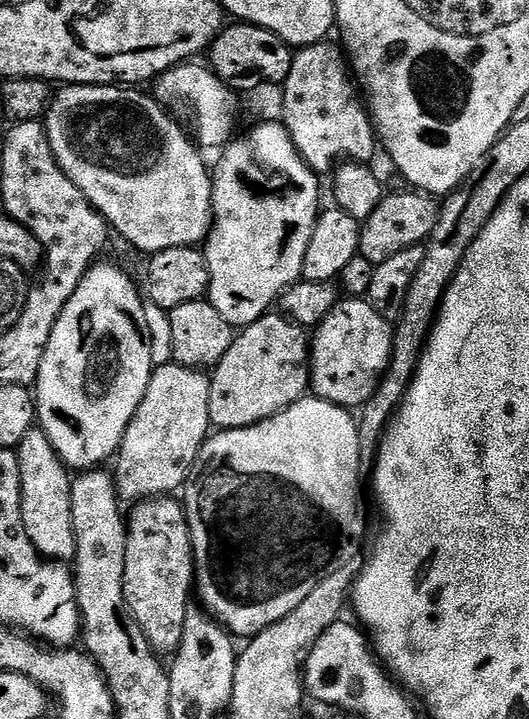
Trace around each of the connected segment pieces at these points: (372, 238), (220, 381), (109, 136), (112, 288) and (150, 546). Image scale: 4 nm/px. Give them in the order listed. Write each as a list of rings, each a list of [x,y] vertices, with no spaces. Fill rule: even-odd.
[[[416,190],[389,192],[378,202],[374,214],[360,225],[359,255],[372,264],[386,262],[401,250],[410,250],[423,245],[436,225],[437,205],[427,195]]]
[[[269,314],[233,335],[230,350],[210,372],[210,425],[213,429],[249,428],[304,399],[310,388],[310,336],[283,314]]]
[[[70,84],[61,87],[48,101],[48,111],[42,117],[44,130],[48,135],[50,142],[50,150],[54,150],[54,158],[58,162],[58,166],[66,174],[66,178],[70,178],[70,182],[74,182],[74,186],[78,186],[78,190],[82,190],[82,194],[86,194],[86,198],[100,211],[101,216],[108,221],[111,231],[116,232],[128,244],[133,244],[140,252],[151,254],[161,252],[162,250],[170,250],[176,246],[193,246],[203,245],[208,239],[208,231],[212,229],[212,178],[210,168],[204,165],[201,149],[167,116],[165,109],[159,100],[148,96],[144,90],[137,90],[132,86],[113,86],[111,84]]]
[[[104,263],[93,264],[82,282],[78,282],[78,290],[74,290],[70,302],[66,302],[58,322],[54,322],[34,385],[38,427],[44,431],[46,438],[50,438],[61,462],[69,470],[99,469],[119,453],[120,443],[138,406],[142,406],[146,386],[150,386],[154,371],[148,333],[144,331],[145,297],[137,283],[135,286],[122,269]]]
[[[176,498],[139,501],[127,517],[124,602],[157,654],[172,654],[182,642],[182,626],[194,592],[192,531],[183,503]]]

